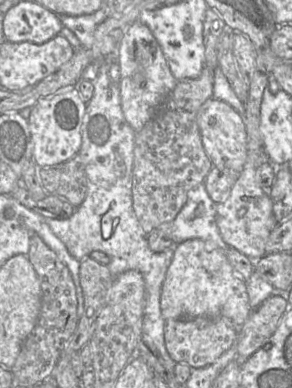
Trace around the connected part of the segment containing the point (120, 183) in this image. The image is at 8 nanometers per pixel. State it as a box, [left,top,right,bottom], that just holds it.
[47,58,176,372]

